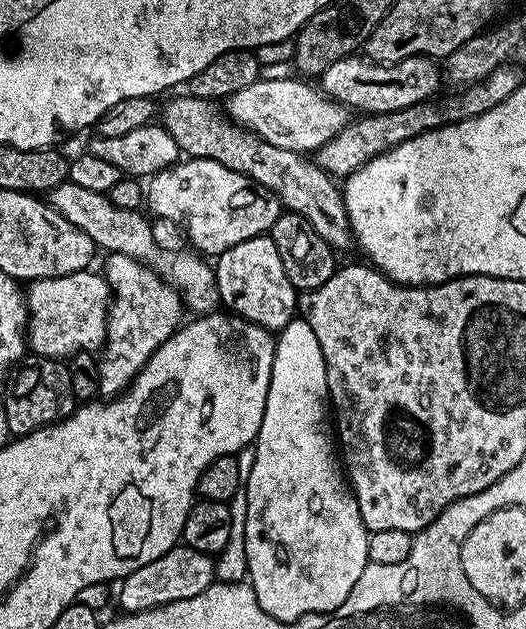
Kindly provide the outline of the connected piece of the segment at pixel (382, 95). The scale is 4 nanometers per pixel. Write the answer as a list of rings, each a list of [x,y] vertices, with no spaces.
[[[355,55],[336,59],[336,63],[332,63],[332,67],[328,67],[328,71],[322,73],[320,88],[333,101],[338,101],[346,106],[347,110],[359,109],[357,112],[362,115],[395,113],[404,107],[412,107],[421,101],[431,100],[441,90],[438,88],[442,85],[442,73],[438,70],[438,65],[439,62],[432,57],[409,57],[408,59],[400,59],[400,63],[380,65],[365,55]]]

